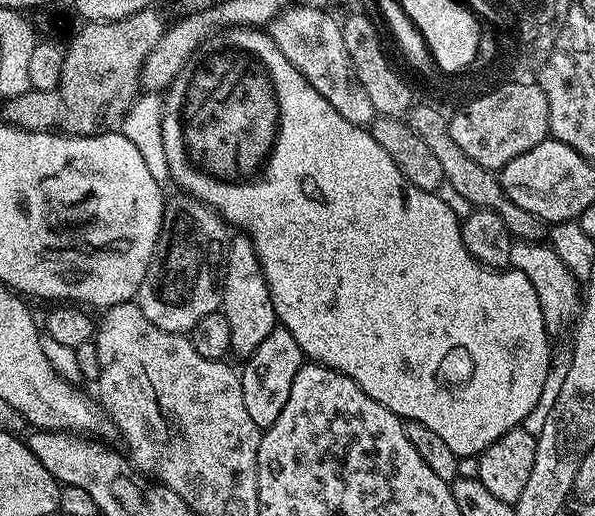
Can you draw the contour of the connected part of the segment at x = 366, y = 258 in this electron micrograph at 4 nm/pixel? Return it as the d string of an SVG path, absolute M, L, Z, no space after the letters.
M230 27L224 33L218 34L216 38L212 40L212 43L213 55L205 55L202 59L200 59L200 57L190 59L189 62L185 64L185 68L173 78L172 83L169 84L163 95L161 136L163 137L163 145L167 153L169 177L174 184L177 182L178 185L181 186L180 190L184 192L184 194L191 195L194 199L206 203L208 207L215 208L215 210L220 213L222 219L225 220L226 224L232 225L234 228L237 226L236 230L238 232L248 235L249 238L253 240L253 248L257 250L261 268L267 277L267 289L271 293L271 301L273 302L273 308L277 314L278 324L285 327L287 333L291 333L291 337L295 337L295 345L299 345L302 356L304 356L306 360L321 363L324 367L329 367L333 371L338 371L347 377L351 377L351 381L355 381L359 385L359 389L363 389L363 393L367 393L367 397L371 397L375 401L379 401L379 405L391 409L391 413L395 413L402 421L419 421L423 425L427 425L427 429L432 429L433 432L439 433L439 437L443 437L443 441L447 441L447 445L451 448L451 453L455 453L459 457L476 457L480 455L482 451L487 450L495 441L499 441L499 437L503 437L503 433L507 433L513 427L522 426L527 417L527 413L531 413L531 409L535 409L535 401L539 401L539 393L543 393L543 381L547 381L547 373L549 372L551 362L551 350L549 351L551 336L545 328L543 309L540 308L539 298L536 297L535 289L532 288L531 281L517 270L497 270L492 267L484 267L474 255L469 255L467 253L467 245L463 245L459 217L446 203L442 202L440 194L424 191L415 185L411 185L411 181L407 181L403 177L403 173L399 173L395 161L391 161L391 157L387 157L387 153L383 153L383 149L379 149L379 141L375 141L372 130L347 121L341 116L337 110L301 76L299 69L295 69L295 67L287 61L287 57L283 57L283 53L279 53L279 45L275 45L275 41L269 36L268 30L255 27Z

